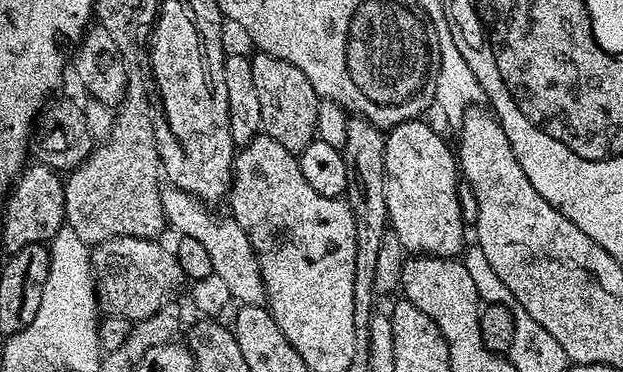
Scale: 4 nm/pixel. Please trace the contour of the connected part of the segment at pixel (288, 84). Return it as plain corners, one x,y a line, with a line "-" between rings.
257,54
252,57
251,74
255,74
255,90
259,90
259,110
264,135
275,138
279,146
300,154
317,136
317,92
307,82
307,74
283,58

